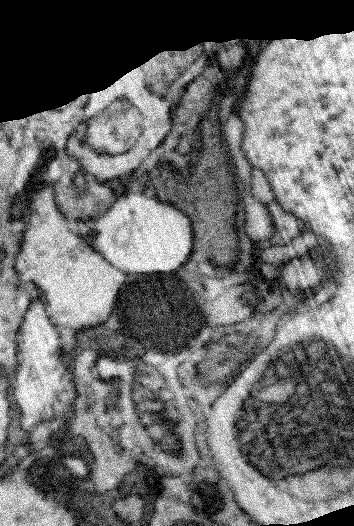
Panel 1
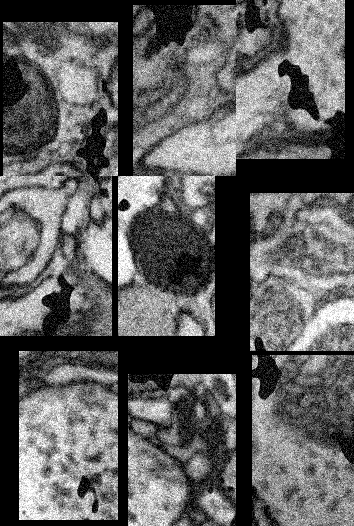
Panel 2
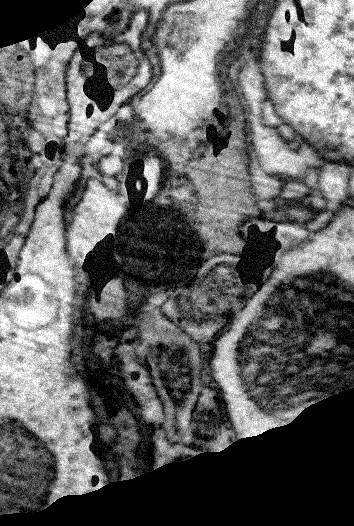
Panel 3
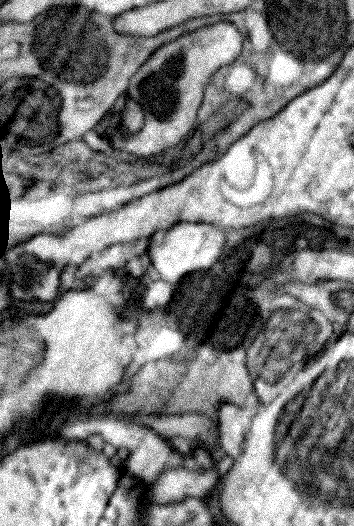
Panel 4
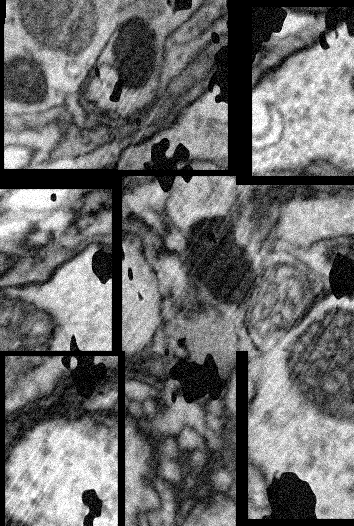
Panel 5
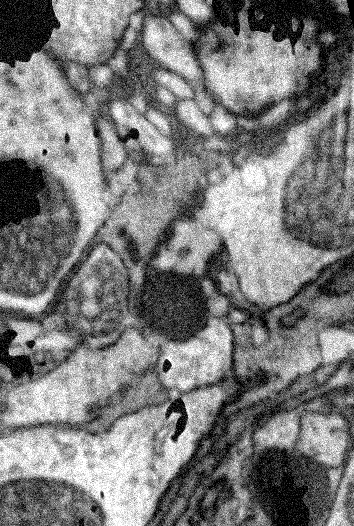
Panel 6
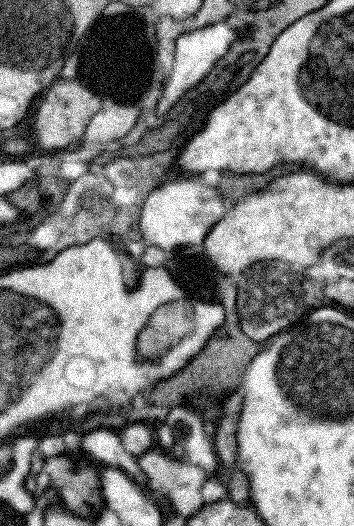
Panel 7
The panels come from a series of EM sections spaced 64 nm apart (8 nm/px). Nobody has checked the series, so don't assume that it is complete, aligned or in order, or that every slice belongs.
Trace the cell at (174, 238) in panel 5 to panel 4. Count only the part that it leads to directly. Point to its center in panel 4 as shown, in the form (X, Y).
(157, 294)

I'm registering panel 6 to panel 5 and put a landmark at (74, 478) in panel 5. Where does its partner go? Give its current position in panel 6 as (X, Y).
(262, 59)

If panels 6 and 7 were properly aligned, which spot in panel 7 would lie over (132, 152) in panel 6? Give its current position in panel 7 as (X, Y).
(203, 418)

